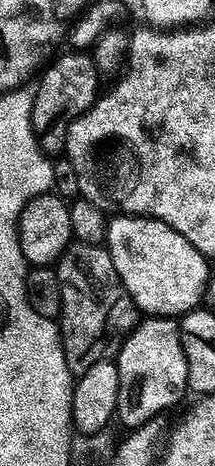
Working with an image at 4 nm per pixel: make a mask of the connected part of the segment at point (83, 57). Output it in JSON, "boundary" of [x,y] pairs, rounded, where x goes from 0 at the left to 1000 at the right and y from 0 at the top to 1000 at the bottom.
{"boundary":[[[302,107],[302,114],[214,150],[172,180],[153,208],[153,270],[186,279],[191,315],[214,328],[279,328],[302,313],[302,277],[428,227],[460,204],[460,157],[428,118],[395,107]]]}

